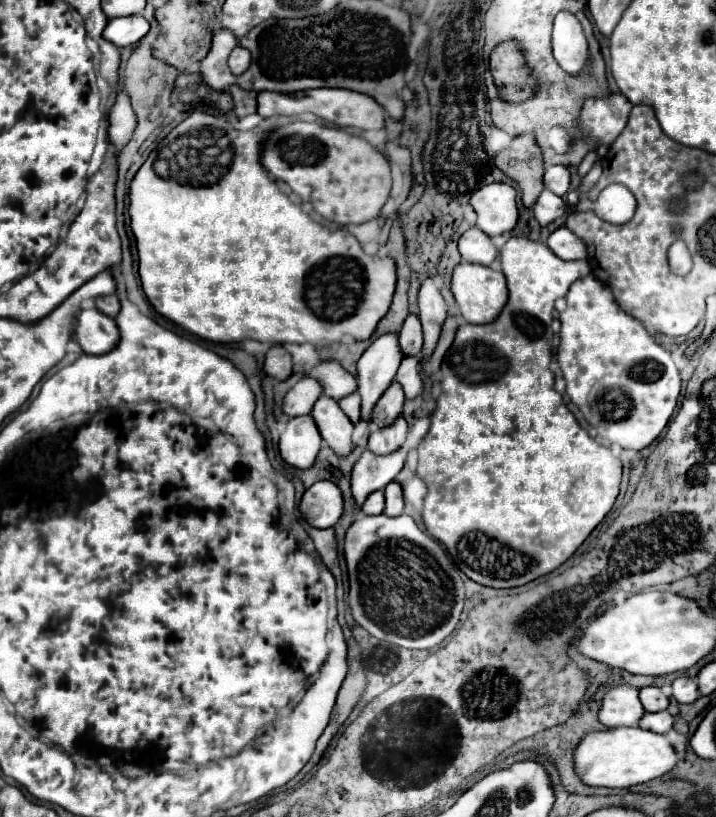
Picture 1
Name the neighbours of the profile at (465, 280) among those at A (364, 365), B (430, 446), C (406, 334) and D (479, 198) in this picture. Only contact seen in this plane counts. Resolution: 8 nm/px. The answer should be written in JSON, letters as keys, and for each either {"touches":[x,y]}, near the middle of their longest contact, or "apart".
{"A":"apart","B":{"touches":[502,308]},"C":"apart","D":"apart"}

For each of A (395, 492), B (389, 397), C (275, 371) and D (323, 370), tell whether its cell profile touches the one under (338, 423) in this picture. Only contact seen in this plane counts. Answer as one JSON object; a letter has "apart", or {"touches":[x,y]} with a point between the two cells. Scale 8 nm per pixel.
{"A":"apart","B":"apart","C":"apart","D":{"touches":[329,397]}}

